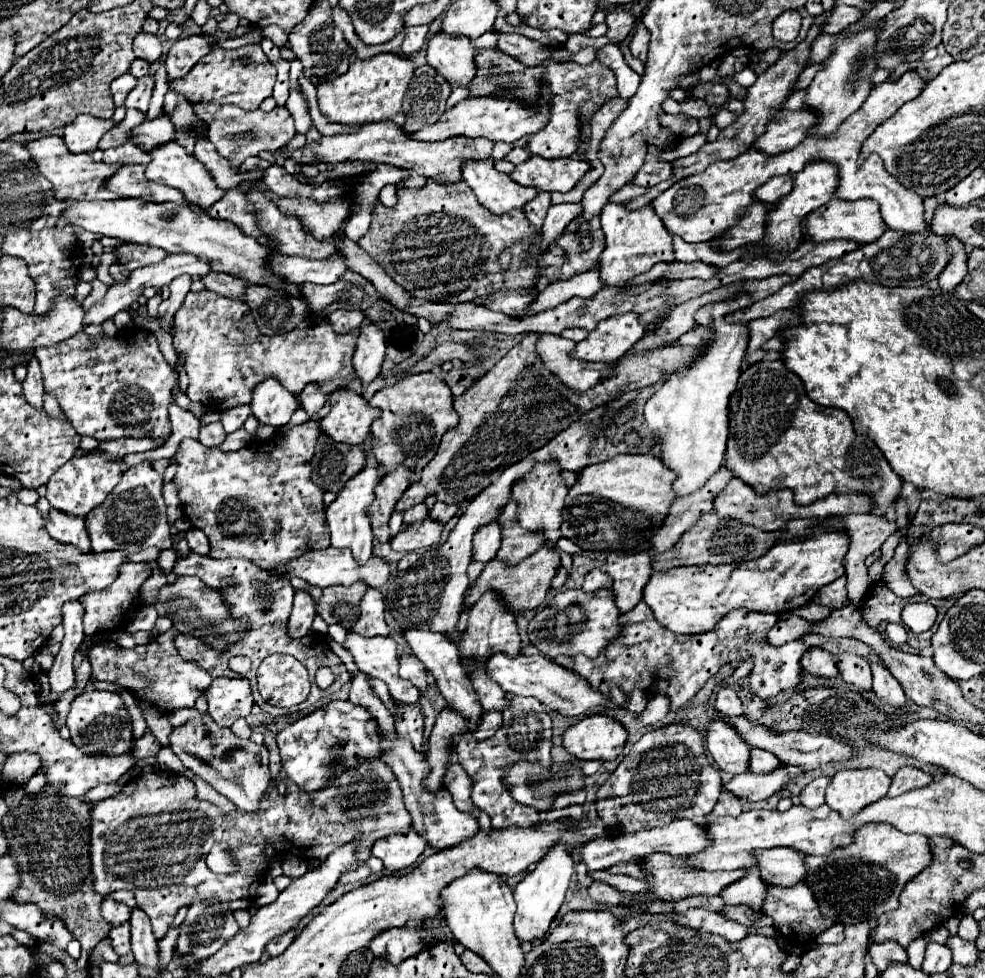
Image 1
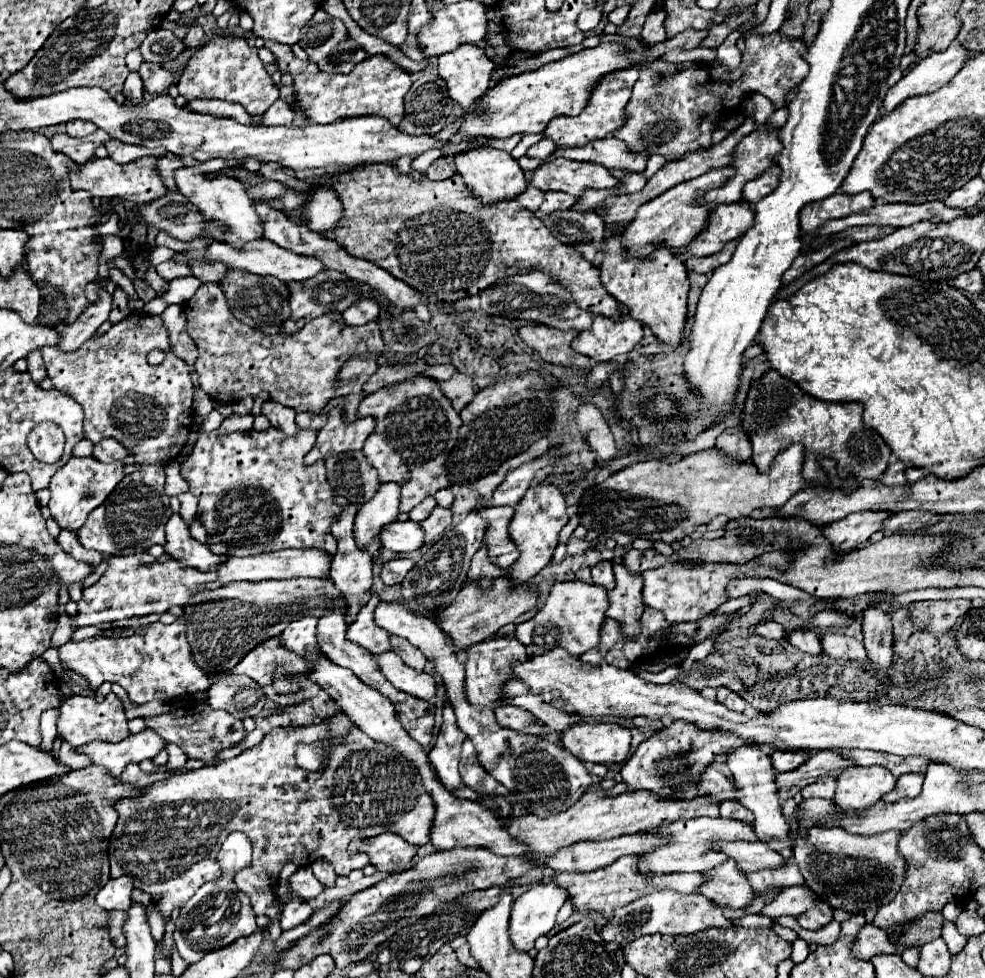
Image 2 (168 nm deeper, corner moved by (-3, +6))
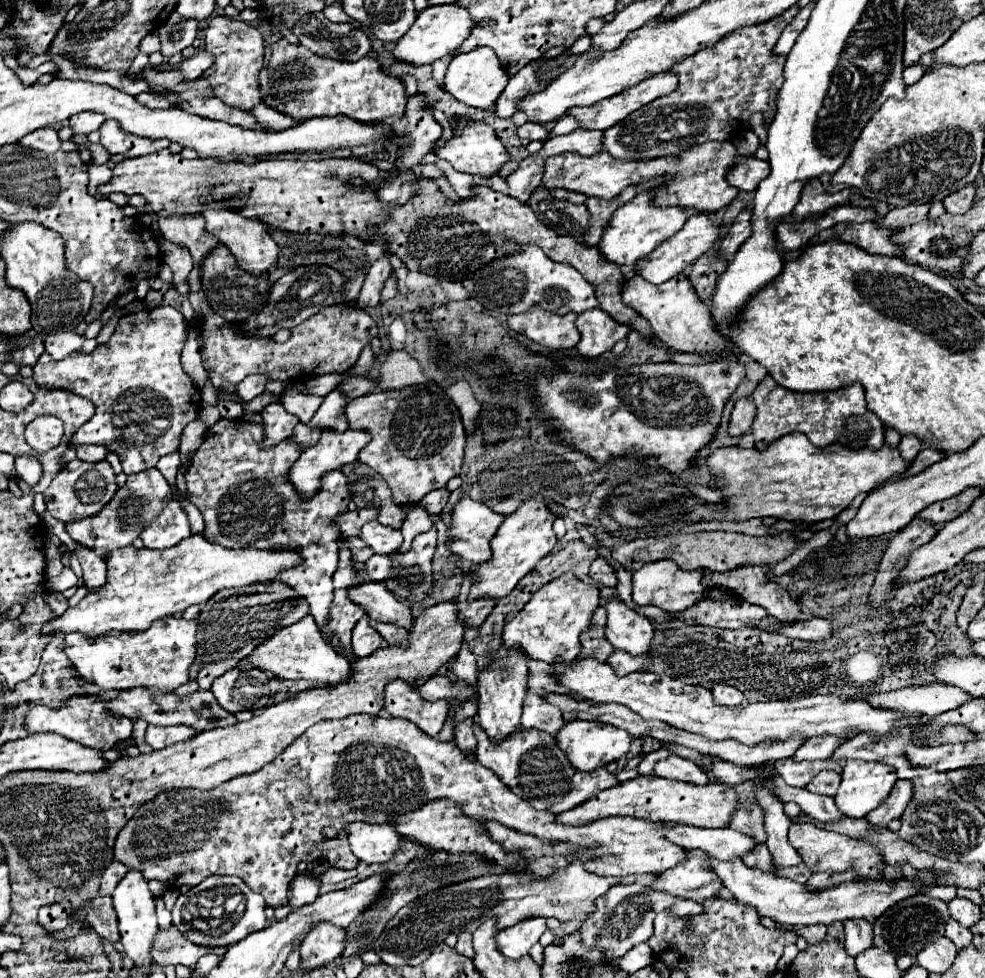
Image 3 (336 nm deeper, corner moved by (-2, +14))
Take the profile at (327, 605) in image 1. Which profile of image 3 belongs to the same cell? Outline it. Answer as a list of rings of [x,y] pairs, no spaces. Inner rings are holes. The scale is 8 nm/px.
[[[281,581],[259,583],[259,591],[261,593],[229,597],[219,603],[211,599],[201,605],[203,609],[197,617],[197,661],[203,663],[197,683],[201,679],[201,689],[209,689],[215,677],[219,677],[223,671],[229,671],[231,667],[237,667],[237,663],[247,657],[255,645],[267,641],[267,637],[271,637],[277,629],[289,627],[309,613],[307,601],[303,597],[289,599],[289,585]]]

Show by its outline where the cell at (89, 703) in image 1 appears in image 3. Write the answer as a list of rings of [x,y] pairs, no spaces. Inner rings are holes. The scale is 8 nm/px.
[[[89,695],[71,697],[67,701],[67,705],[63,709],[57,709],[57,711],[49,709],[49,707],[43,707],[43,705],[37,705],[37,707],[33,707],[27,713],[27,717],[25,717],[23,723],[25,723],[25,729],[29,733],[55,731],[55,733],[59,733],[63,737],[71,737],[73,741],[79,741],[79,743],[83,743],[87,747],[101,749],[101,751],[107,751],[113,745],[129,739],[131,731],[133,731],[133,721],[131,719],[115,717],[113,713],[107,713],[107,709],[103,709],[103,703],[91,699]]]

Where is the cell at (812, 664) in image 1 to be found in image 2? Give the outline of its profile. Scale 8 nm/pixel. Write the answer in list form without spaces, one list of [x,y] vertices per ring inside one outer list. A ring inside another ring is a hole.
[[[792,631],[788,635],[788,641],[804,651],[804,653],[810,653],[810,655],[822,655],[822,643],[820,643],[820,637],[814,633],[814,631]]]

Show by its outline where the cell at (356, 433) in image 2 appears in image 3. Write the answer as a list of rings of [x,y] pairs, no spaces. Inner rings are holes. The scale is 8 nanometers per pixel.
[[[347,429],[343,433],[331,433],[331,431],[323,431],[321,433],[321,439],[319,439],[319,445],[313,445],[311,449],[305,449],[301,453],[301,457],[293,463],[291,471],[289,471],[289,483],[295,487],[295,491],[303,497],[303,499],[309,499],[313,497],[319,489],[321,489],[321,477],[329,471],[337,471],[341,469],[343,465],[349,465],[349,463],[355,463],[357,461],[357,455],[359,451],[369,443],[369,433],[363,433],[363,431],[353,431],[353,429]]]

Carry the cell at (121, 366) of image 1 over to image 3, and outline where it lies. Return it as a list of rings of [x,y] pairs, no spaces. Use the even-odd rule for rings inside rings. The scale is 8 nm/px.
[[[169,305],[145,309],[121,317],[111,339],[105,345],[95,347],[95,351],[91,351],[89,355],[71,353],[63,361],[55,361],[47,357],[47,353],[43,353],[37,365],[33,365],[33,379],[41,389],[71,391],[93,401],[95,417],[87,425],[79,427],[79,431],[71,439],[71,445],[103,445],[119,455],[125,475],[141,473],[145,469],[155,467],[163,455],[179,449],[179,439],[185,425],[195,421],[201,409],[201,393],[193,385],[191,377],[181,369],[179,361],[185,339],[187,323],[177,309]]]

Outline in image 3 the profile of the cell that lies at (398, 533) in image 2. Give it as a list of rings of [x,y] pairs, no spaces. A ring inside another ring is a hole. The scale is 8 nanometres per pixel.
[[[369,521],[367,525],[363,525],[359,537],[363,537],[363,541],[373,549],[373,553],[379,553],[379,555],[395,553],[403,543],[401,531],[387,529],[379,521]]]

